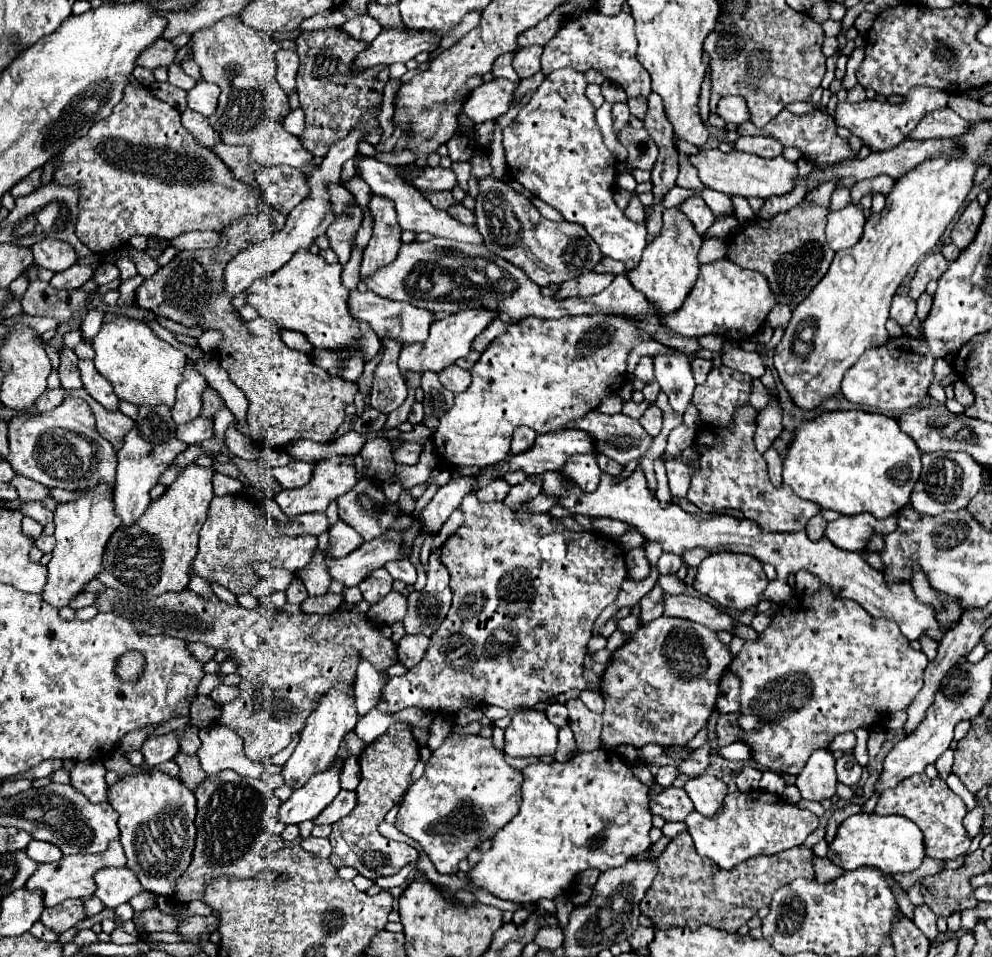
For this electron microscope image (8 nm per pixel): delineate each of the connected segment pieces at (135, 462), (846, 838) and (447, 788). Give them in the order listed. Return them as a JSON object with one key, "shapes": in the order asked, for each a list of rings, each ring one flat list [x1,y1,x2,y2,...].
{"shapes":[[[141,405,139,415,135,419,133,429,125,435,123,447,117,451,117,479,115,479,115,513,121,517,123,525,135,523,139,519,147,505,151,503,149,491,157,485,159,475,171,465,171,461,185,451,189,445,181,443,175,433,177,425,171,417,171,409,167,405]],[[859,813,847,817,829,845,827,857,841,869,857,869,861,865,873,865,883,869,883,873,897,875,913,871,921,865,925,851,923,851,923,833,911,819,903,815,889,815,881,817,877,813]],[[451,733,445,743,431,753,429,761,425,763,423,777,413,781,413,785,407,789,395,827,423,847,439,873,455,875,459,871,461,859,467,859,467,855,479,847,479,843,489,841,505,823,517,815,521,803,521,783,521,771,507,765,505,753,493,745,491,737,485,739,481,735]]]}

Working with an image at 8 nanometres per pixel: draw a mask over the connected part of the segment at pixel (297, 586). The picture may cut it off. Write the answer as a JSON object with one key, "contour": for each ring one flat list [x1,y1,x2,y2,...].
{"contour":[[291,583,291,589,287,589,285,595,287,595,287,601,295,603,295,605,301,605,309,597,303,583]]}

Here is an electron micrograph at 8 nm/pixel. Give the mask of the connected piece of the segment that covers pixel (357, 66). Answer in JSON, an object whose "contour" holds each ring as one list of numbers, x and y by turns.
{"contour":[[383,29,381,35,371,41,371,45,361,51,353,61,353,71,359,73,377,65,407,63,421,51,433,51,441,41,441,35,435,33,403,33,393,29]]}

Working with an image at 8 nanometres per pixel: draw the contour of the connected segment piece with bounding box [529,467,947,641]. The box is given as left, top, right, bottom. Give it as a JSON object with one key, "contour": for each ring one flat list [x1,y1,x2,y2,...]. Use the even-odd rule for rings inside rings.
{"contour":[[637,467,627,479,617,481,613,475,603,473,597,489,593,493,585,493,575,481,563,475,563,471,547,471,543,475,531,475,529,479,541,481,543,489,541,493,547,497,553,497,563,509,567,509,571,515,587,515,591,519,609,517,619,519,635,527,647,541,661,543,663,551,675,553,683,557,685,551,691,551,695,547,707,549,707,551,735,551,735,553,749,553,755,555,759,561,773,565,777,576,770,581,763,593,764,599,771,599,774,603,786,603,793,595,793,589,787,582,789,575,795,575,799,571,807,571,815,577,819,577,825,585,833,589,837,597,853,599,863,609,867,609,873,617,885,617,895,621,901,627,901,633,913,641,919,639,923,633,927,633,933,639,941,639,947,631,945,627,939,627,935,623,935,611,931,607,921,605,915,599,913,587,905,581,887,583,885,573,873,569,865,559,861,551,839,551,827,537,819,541,811,541,805,531,797,533,771,533,761,531,761,527,751,519,737,519,733,515,709,515,699,517,693,513,687,513,677,503,669,503,667,507,661,505,661,501,655,497,655,493,647,487,647,479]]}

